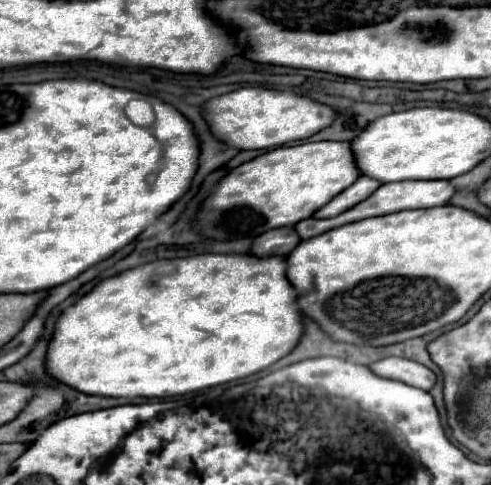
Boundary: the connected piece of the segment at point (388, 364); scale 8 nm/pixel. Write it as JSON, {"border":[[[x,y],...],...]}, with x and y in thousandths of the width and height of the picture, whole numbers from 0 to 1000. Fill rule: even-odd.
{"border":[[[780,738],[756,751],[756,763],[780,779],[804,779],[833,796],[878,804],[890,788],[890,775],[862,751],[829,738]]]}

